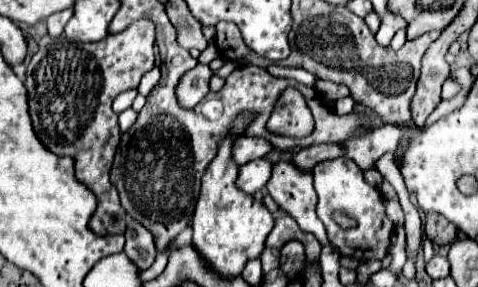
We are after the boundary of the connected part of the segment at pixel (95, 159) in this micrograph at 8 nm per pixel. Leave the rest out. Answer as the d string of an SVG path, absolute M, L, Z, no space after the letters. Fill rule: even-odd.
M139 19L121 33L109 35L95 45L55 41L51 47L37 51L27 67L25 87L29 91L33 129L47 149L75 159L77 179L89 185L99 201L97 211L91 217L91 229L99 235L125 233L127 213L123 211L119 193L109 179L121 139L111 103L119 93L137 87L141 77L153 69L153 43L155 25L147 19ZM93 57L97 65L93 65Z

